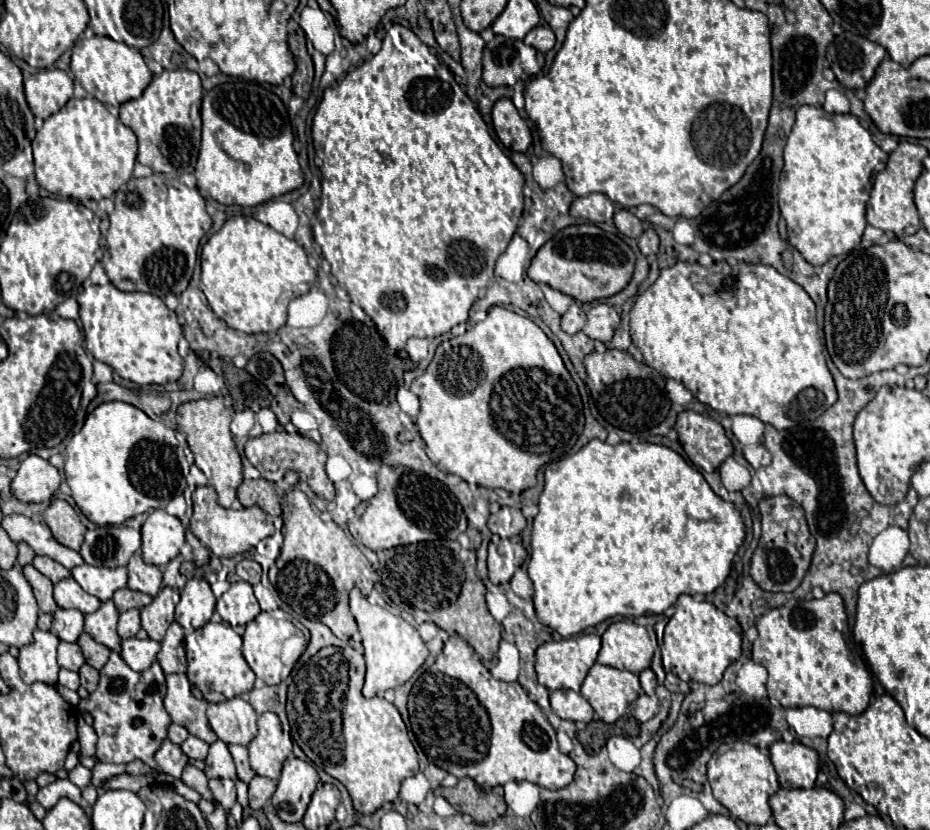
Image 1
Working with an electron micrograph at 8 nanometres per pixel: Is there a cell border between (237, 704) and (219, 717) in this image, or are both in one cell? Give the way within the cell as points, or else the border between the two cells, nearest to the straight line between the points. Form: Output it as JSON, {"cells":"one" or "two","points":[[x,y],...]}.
{"cells":"one","points":[[227,709]]}

